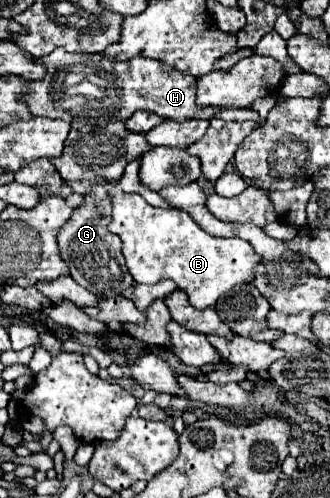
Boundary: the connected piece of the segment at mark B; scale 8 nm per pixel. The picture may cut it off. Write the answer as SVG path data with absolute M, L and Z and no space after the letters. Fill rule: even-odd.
M104 178L66 184L78 194L88 192L94 186L102 186L110 192L114 210L108 228L122 238L122 254L134 282L156 284L170 278L182 292L186 292L194 308L204 310L208 306L214 306L216 300L224 292L232 290L236 284L248 284L254 280L252 268L260 262L260 256L246 240L210 236L188 216L188 212L176 208L154 208L140 194L126 194L116 184L110 184Z

